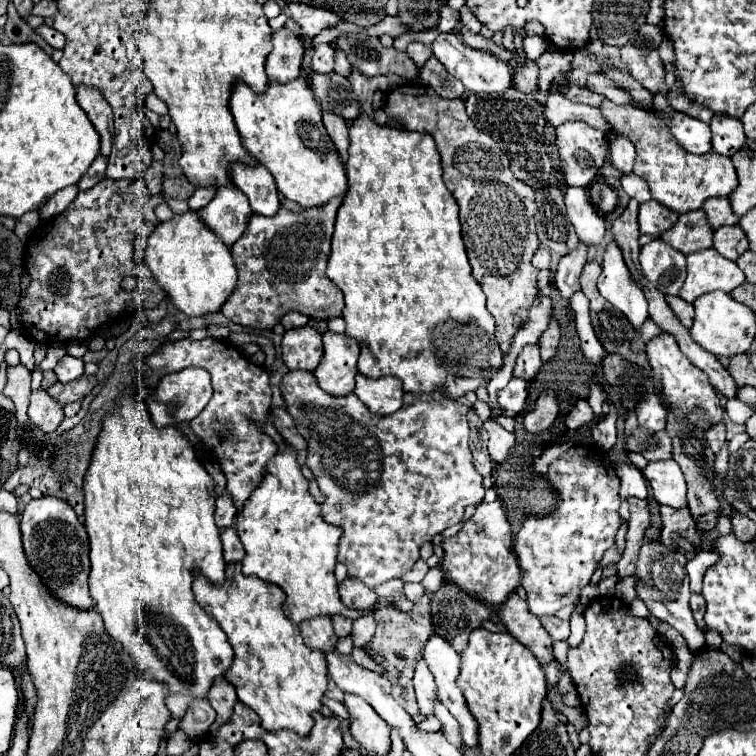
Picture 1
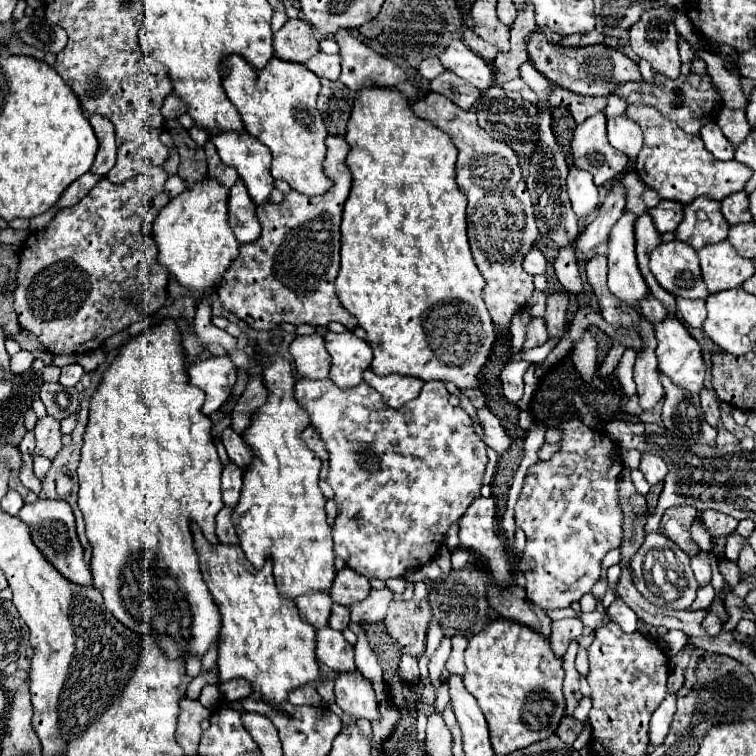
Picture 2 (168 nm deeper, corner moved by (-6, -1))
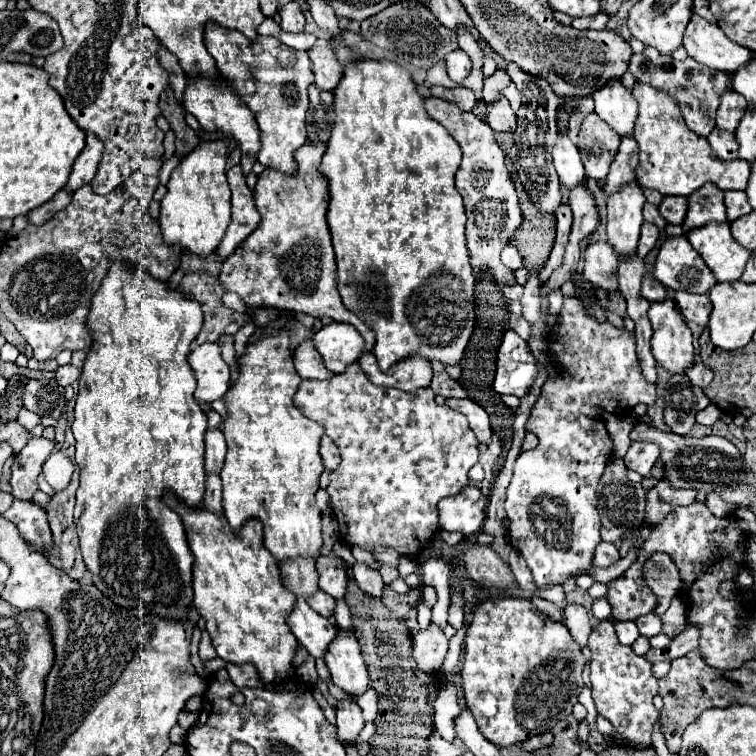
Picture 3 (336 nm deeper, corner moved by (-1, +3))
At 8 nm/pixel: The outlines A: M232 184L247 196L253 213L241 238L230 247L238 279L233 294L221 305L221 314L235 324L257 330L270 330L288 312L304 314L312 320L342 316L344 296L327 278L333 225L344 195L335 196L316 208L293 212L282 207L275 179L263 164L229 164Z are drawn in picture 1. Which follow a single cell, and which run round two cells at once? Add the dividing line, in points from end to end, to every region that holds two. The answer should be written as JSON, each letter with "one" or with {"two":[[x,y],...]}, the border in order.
{"A":{"two":[[281,207],[272,215],[254,213]]}}

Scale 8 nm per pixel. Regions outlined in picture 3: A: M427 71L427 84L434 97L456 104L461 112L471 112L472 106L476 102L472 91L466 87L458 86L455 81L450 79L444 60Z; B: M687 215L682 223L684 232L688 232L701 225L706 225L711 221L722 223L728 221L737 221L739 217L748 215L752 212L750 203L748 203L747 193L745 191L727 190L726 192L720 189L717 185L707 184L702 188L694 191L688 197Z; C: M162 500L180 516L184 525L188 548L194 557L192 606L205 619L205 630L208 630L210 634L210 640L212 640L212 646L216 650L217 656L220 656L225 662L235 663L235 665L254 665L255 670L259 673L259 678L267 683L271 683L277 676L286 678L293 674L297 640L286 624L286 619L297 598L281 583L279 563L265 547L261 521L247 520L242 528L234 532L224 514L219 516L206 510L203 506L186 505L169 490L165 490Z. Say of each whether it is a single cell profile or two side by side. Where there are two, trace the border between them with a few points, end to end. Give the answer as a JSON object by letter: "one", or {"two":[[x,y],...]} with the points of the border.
{"A":{"two":[[458,86],[432,85],[430,87]]},"B":{"two":[[725,192],[723,194],[723,203],[727,220]]},"C":"one"}

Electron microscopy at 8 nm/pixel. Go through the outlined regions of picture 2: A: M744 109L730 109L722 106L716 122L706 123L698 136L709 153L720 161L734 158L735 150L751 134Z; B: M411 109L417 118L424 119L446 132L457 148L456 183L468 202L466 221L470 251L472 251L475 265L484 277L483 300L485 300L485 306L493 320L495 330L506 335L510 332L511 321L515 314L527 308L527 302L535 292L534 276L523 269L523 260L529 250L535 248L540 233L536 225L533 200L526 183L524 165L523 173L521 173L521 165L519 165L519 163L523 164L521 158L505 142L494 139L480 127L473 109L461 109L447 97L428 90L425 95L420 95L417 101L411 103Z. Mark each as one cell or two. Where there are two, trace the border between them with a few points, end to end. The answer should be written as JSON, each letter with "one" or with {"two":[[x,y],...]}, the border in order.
{"A":{"two":[[716,122],[722,134],[735,148]]},"B":"one"}

